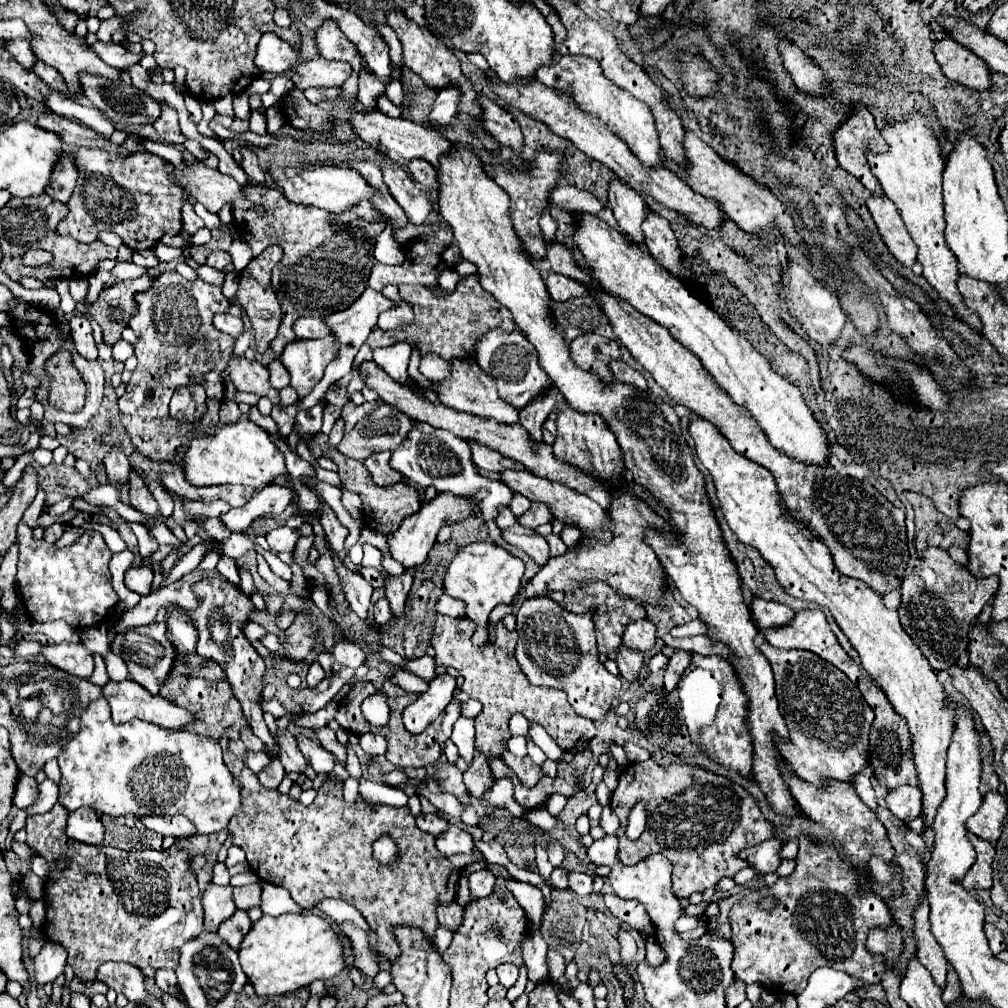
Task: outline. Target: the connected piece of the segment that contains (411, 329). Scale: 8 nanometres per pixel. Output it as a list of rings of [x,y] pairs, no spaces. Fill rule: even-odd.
[[[476,274],[462,278],[456,290],[450,294],[444,294],[440,286],[436,290],[428,290],[428,286],[402,284],[400,298],[412,304],[414,322],[408,328],[404,326],[396,330],[372,330],[372,334],[366,340],[370,348],[384,348],[396,342],[408,342],[410,346],[416,346],[420,350],[420,356],[426,356],[432,352],[452,362],[452,358],[474,358],[476,344],[480,342],[480,338],[484,338],[486,332],[496,328],[504,332],[516,330],[516,326],[512,324],[512,314],[508,314],[508,310],[504,310],[504,306],[500,306],[496,298],[492,298],[488,292],[482,290]]]

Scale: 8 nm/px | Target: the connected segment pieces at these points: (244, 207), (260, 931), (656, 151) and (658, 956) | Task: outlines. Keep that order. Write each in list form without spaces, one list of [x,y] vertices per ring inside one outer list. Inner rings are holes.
[[[246,186],[244,192],[246,200],[234,202],[234,222],[240,238],[252,246],[254,256],[262,254],[262,250],[272,244],[280,244],[284,248],[284,258],[274,266],[272,272],[272,288],[282,304],[282,324],[278,336],[270,344],[270,350],[276,358],[280,358],[286,344],[296,340],[292,330],[296,318],[328,316],[332,312],[346,310],[356,302],[356,298],[368,286],[368,274],[376,264],[376,238],[386,224],[356,220],[348,226],[340,226],[328,222],[330,212],[316,206],[288,202],[278,188]],[[254,204],[262,204],[268,214],[258,216]]]
[[[282,914],[282,916],[262,916],[258,922],[252,924],[252,930],[240,944],[240,964],[244,974],[254,984],[256,994],[260,996],[284,996],[292,994],[298,988],[310,986],[314,980],[332,980],[336,974],[340,974],[346,968],[344,962],[344,946],[334,932],[332,924],[324,916],[316,914]]]
[[[558,56],[558,60],[552,66],[542,66],[536,72],[536,78],[546,84],[548,88],[554,88],[566,96],[572,96],[572,100],[580,106],[580,110],[600,118],[604,126],[614,130],[614,134],[628,144],[632,154],[642,162],[642,166],[664,166],[660,140],[656,134],[654,118],[648,106],[636,98],[632,98],[628,92],[614,86],[600,70],[596,60],[584,58],[584,56]]]
[[[648,938],[648,940],[646,940],[646,950],[648,950],[648,952],[646,952],[646,962],[648,962],[650,966],[656,968],[656,966],[660,966],[660,964],[664,962],[666,956],[664,956],[662,948],[656,944],[654,938]]]

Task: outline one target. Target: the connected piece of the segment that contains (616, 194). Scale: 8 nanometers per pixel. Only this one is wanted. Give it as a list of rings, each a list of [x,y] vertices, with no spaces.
[[[612,176],[610,188],[608,188],[608,200],[614,210],[614,218],[618,220],[618,226],[624,234],[630,234],[636,244],[642,244],[642,222],[646,218],[646,202],[644,198],[634,192],[624,180]]]

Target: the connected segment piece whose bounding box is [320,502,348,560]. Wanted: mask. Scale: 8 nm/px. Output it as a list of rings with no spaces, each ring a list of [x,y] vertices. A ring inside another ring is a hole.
[[[322,502],[322,508],[320,508],[320,510],[322,510],[320,524],[322,524],[324,532],[326,532],[326,538],[328,538],[330,546],[332,546],[332,550],[338,554],[338,558],[344,560],[344,558],[346,558],[344,540],[346,540],[346,536],[348,536],[348,530],[338,522],[338,518],[336,518],[336,514],[334,514],[334,510],[332,510],[330,506],[326,506],[326,504]]]

